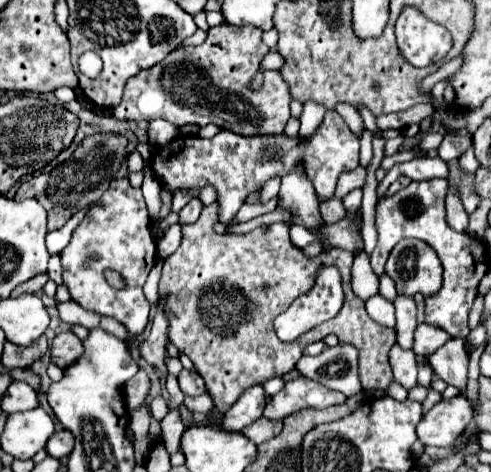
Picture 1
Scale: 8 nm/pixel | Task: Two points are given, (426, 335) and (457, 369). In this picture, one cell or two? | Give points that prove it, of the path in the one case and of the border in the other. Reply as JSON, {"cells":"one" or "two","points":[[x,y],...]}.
{"cells":"two","points":[[427,358],[431,356],[433,352],[436,352],[439,348],[441,348],[443,344],[446,344],[446,341],[452,337]]}

